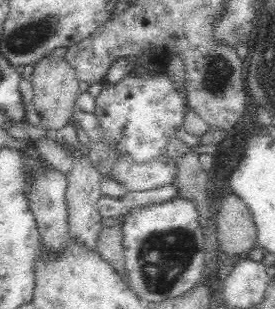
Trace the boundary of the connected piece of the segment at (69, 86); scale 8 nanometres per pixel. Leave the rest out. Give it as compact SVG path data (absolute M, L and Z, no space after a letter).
M48 54L35 63L30 78L34 93L31 103L40 115L39 125L45 130L61 130L73 115L73 111L76 109L75 99L81 94L78 87L80 81L76 77L74 68L64 58L56 58Z

